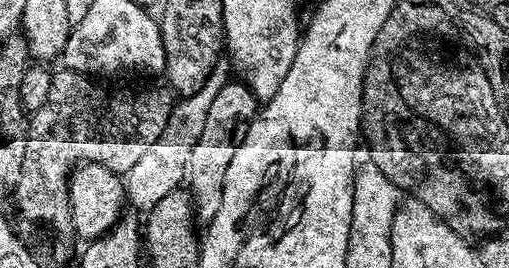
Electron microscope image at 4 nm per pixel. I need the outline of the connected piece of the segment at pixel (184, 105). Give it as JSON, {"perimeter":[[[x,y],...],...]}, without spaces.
{"perimeter":[[[206,87],[200,93],[194,93],[193,96],[178,100],[174,104],[171,124],[166,129],[165,136],[153,144],[151,151],[147,151],[147,155],[143,155],[143,159],[139,159],[139,163],[135,163],[135,167],[131,167],[124,178],[130,206],[134,205],[142,211],[151,210],[155,203],[159,203],[159,199],[163,199],[186,180],[193,145],[203,131],[203,123],[207,119],[213,94],[214,90]]]}

